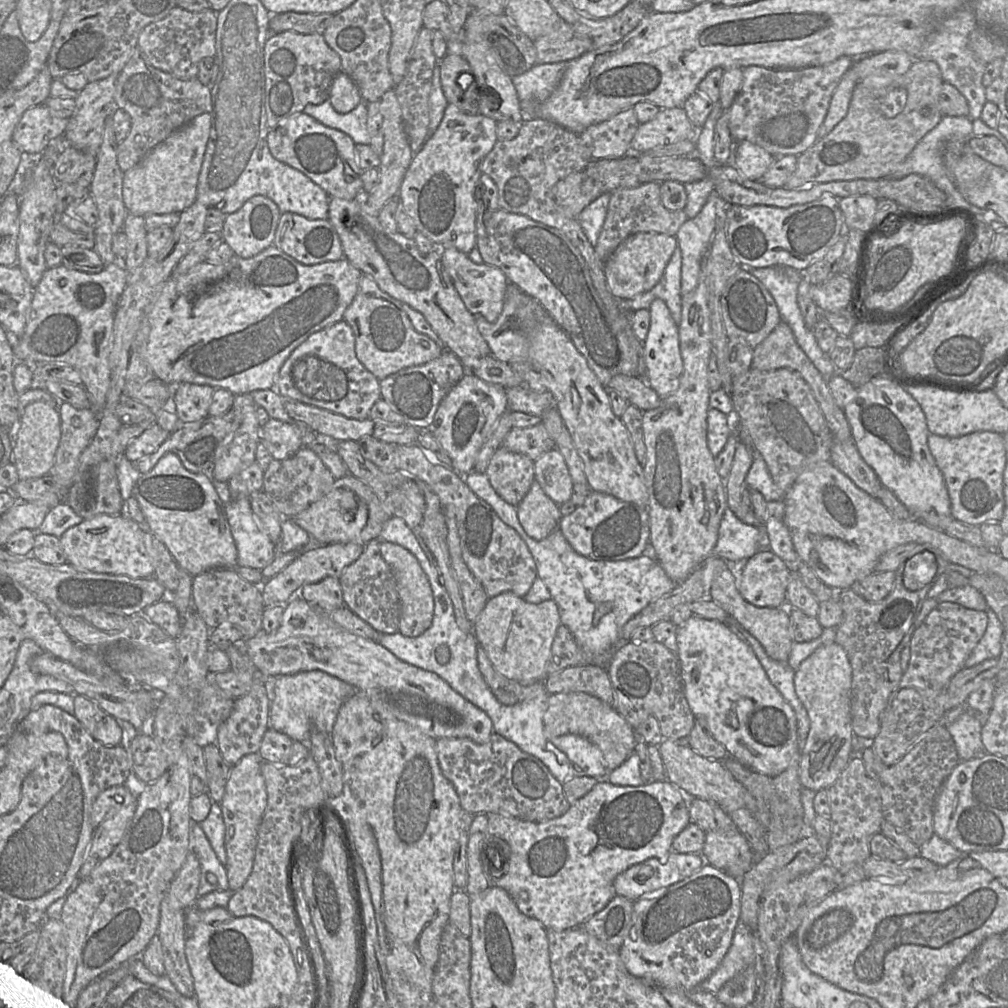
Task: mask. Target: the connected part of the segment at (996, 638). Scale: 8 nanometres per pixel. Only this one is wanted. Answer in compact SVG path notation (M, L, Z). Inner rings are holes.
M987 610L988 625L986 631L967 658L964 668L974 667L986 660L998 658L1001 653L1004 629L1001 621L990 610Z

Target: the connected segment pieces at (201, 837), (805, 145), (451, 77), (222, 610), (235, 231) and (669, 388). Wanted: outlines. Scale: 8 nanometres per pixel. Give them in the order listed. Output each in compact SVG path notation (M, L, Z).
M198 823L193 824L191 829L191 850L195 853L200 865L198 896L229 890L226 868L220 862Z
M841 57L823 66L802 69L743 68L741 89L728 109L733 139L756 144L773 158L805 152L818 140L832 95L854 61L854 58Z
M449 54L439 59L438 65L442 91L447 101L466 114L474 114L471 103L463 101L466 91L474 82L468 62L462 55Z
M234 568L210 569L195 576L192 583L192 609L198 613L210 629L221 624L237 625L244 633L243 640L254 638L263 633L262 617L266 606L260 585L246 581Z
M256 195L248 199L236 212L228 214L221 233L234 254L241 258L251 258L273 245L282 212L270 198Z
M655 299L648 310L650 327L646 338L642 341L641 349L642 378L659 396L668 396L678 389L683 373L678 325L674 322L668 307L662 300Z

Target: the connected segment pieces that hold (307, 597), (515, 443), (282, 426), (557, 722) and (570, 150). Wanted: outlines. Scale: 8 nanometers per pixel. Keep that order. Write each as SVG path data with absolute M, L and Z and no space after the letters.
M327 577L319 582L306 584L296 596L321 609L345 607L338 578Z
M541 421L531 427L511 429L501 446L534 461L554 448L554 441Z
M270 418L261 427L260 441L274 460L283 460L303 446L303 436L297 425Z
M565 692L550 695L548 707L543 716L546 737L566 734L579 735L602 752L606 766L611 771L619 767L629 755L634 753L639 740L635 729L616 711L599 698L583 692Z
M525 118L520 126L518 135L506 141L497 141L493 149L481 161L482 174L489 176L498 189L499 210L520 214L555 228L567 235L573 245L579 250L591 270L598 273L598 261L594 246L587 239L577 218L570 218L558 207L552 189L555 184L565 177L582 172L595 159L591 150L583 143L579 134L567 130L559 125L539 118Z

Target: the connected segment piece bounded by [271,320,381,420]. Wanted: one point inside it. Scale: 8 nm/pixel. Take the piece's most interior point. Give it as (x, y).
(324, 372)

